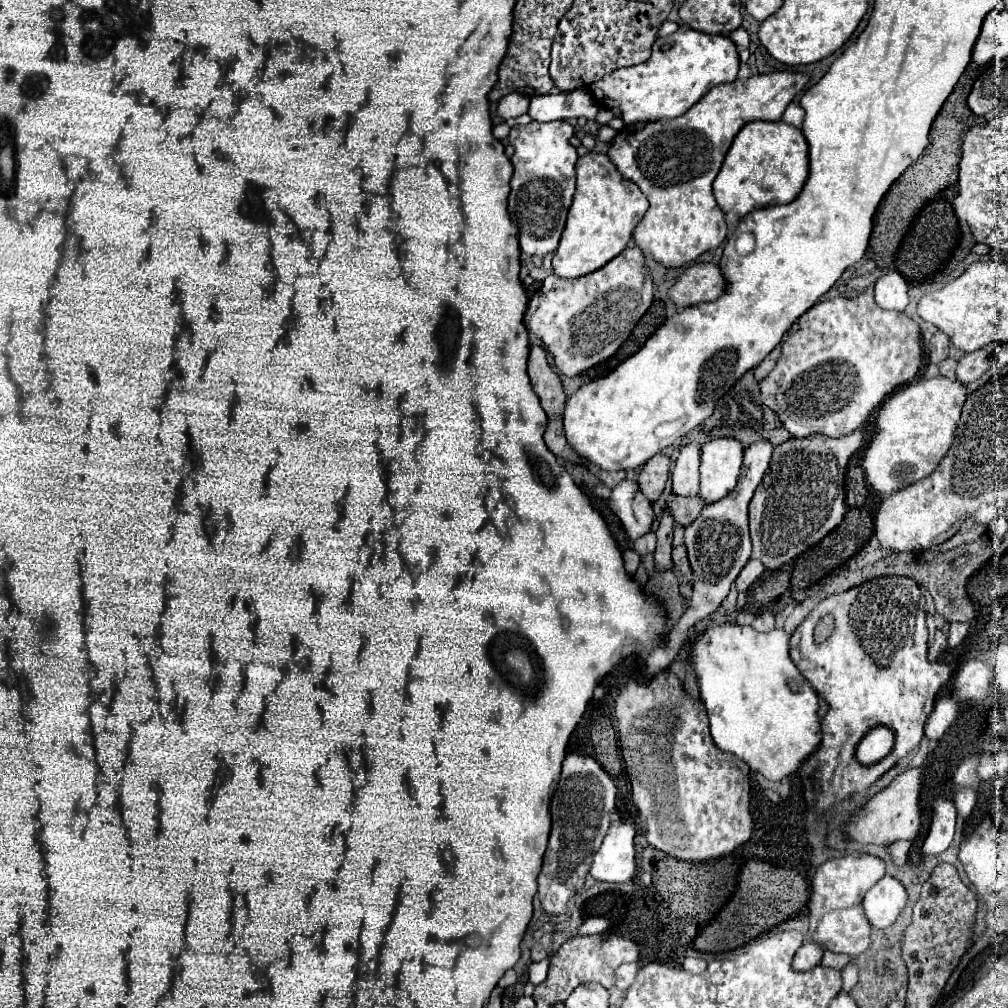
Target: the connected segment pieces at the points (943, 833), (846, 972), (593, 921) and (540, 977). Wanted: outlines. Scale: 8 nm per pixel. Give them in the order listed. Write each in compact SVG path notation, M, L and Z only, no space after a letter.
M936 800L934 804L934 816L930 824L930 832L922 844L924 854L940 854L944 852L952 838L954 838L954 826L956 826L956 808L950 800Z
M848 964L848 966L842 970L842 976L844 976L844 986L842 986L842 990L850 992L852 986L856 984L856 980L858 980L858 970L856 970L856 966L854 966L854 964Z
M596 916L596 918L588 918L588 920L576 930L576 934L602 934L602 932L608 930L608 926L610 926L610 920Z
M548 958L542 960L542 962L536 962L536 964L530 964L530 982L532 984L542 984L546 980L546 974L548 974Z

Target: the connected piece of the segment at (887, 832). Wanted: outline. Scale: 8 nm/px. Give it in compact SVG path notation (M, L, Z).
M924 766L910 768L898 774L888 788L878 792L868 800L864 810L852 820L848 826L848 838L862 842L862 844L892 844L896 840L914 840L922 826L922 812L920 812L920 792L924 780Z

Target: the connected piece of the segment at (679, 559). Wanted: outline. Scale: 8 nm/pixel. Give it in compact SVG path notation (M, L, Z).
M676 546L672 550L672 560L674 560L674 566L684 574L684 576L690 576L692 574L692 568L688 564L688 552L686 552L686 546Z

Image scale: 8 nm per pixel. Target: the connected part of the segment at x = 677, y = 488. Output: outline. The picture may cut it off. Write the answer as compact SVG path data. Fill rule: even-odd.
M696 442L680 448L676 468L672 472L672 492L696 496L700 490L700 446Z

